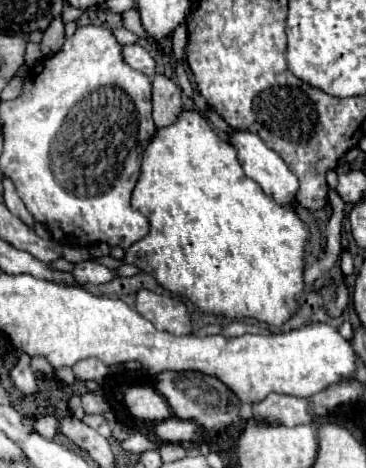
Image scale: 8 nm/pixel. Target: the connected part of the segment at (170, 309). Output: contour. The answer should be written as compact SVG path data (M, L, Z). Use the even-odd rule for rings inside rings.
M149 290L137 292L137 312L151 320L151 324L159 330L171 334L191 334L191 320L187 314L187 306L179 298L161 296Z

